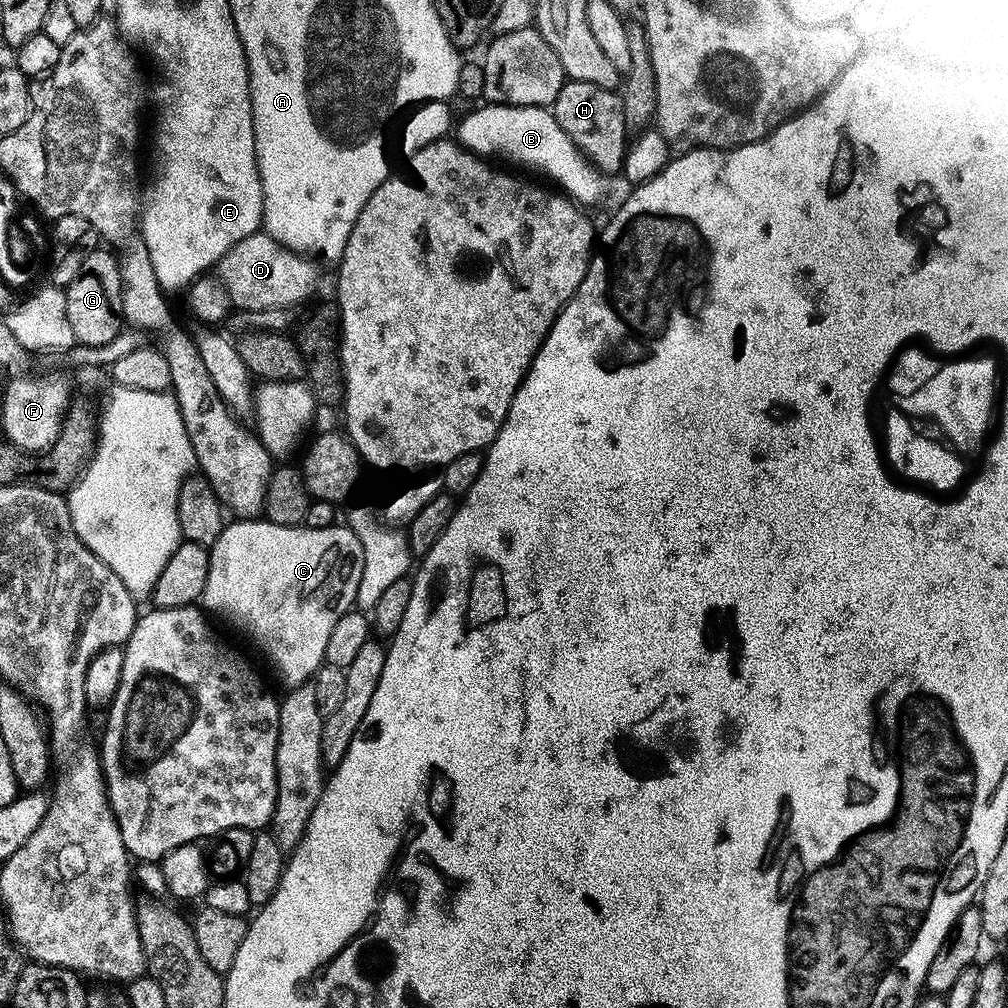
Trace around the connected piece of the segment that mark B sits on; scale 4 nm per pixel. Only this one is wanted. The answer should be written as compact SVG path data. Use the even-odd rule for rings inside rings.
M485 103L483 107L462 117L456 128L455 139L463 148L475 152L477 156L501 156L512 164L533 168L534 171L549 176L554 183L561 184L556 186L581 206L596 204L603 198L605 177L600 169L592 167L584 159L583 152L574 146L566 130L558 126L556 117L548 108L519 108L513 104L490 103Z

